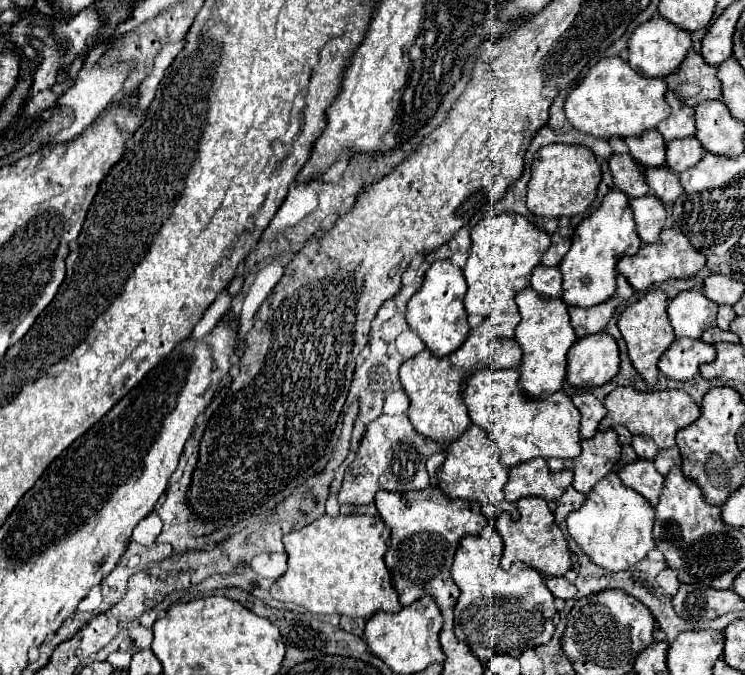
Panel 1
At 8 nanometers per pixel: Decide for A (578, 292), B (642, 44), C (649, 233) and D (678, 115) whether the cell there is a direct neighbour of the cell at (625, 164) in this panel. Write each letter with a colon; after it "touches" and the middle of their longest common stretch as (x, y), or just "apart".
A: touches (623, 192)
B: apart
C: touches (640, 196)
D: apart

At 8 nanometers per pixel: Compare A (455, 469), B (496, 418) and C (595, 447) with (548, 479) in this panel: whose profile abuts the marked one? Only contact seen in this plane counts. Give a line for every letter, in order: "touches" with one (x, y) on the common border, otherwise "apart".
A: touches (504, 486)
B: touches (528, 460)
C: touches (572, 475)

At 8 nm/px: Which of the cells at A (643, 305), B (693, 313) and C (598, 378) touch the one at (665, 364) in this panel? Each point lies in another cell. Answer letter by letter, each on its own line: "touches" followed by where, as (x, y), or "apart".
A: touches (662, 354)
B: touches (689, 337)
C: apart

